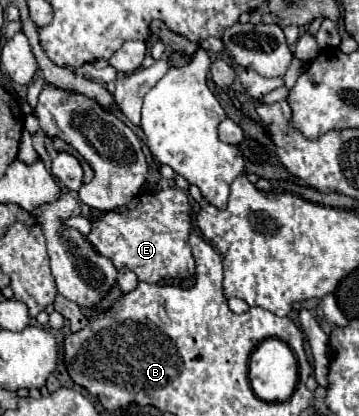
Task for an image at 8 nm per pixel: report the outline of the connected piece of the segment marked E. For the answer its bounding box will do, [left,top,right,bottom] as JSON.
[86,189,194,283]

